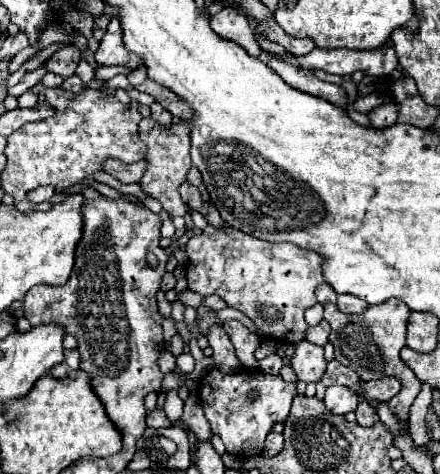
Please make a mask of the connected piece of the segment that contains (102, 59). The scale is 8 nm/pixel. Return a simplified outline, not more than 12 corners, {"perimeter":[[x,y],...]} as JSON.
{"perimeter":[[117,17],[95,51],[99,65],[135,69],[139,57],[125,51]]}

